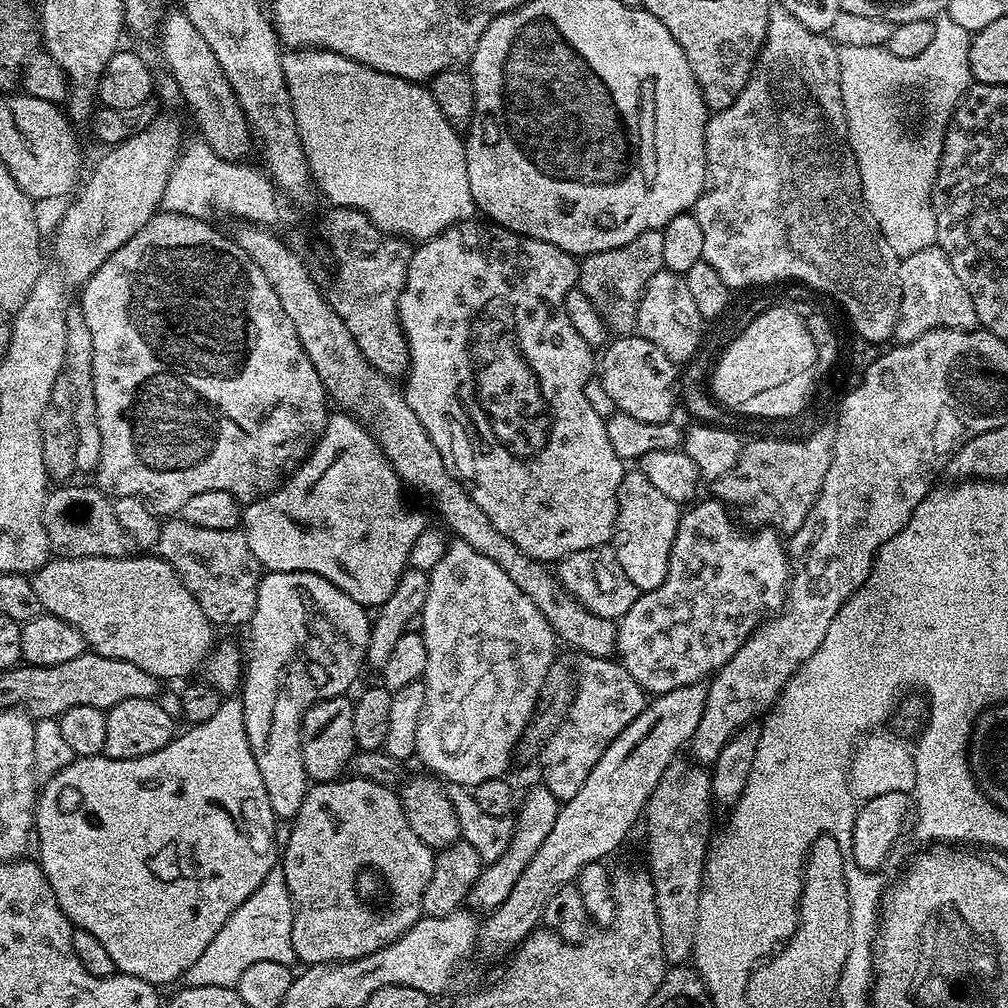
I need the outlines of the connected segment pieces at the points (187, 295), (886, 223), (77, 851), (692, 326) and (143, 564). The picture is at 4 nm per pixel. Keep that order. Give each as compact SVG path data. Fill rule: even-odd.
M167 210L157 211L156 215L150 218L150 222L146 222L146 226L142 226L142 230L138 230L138 234L134 234L122 246L118 246L102 262L102 266L98 266L96 273L82 285L82 291L79 293L79 296L81 296L80 300L78 300L78 306L86 318L86 326L90 330L90 338L94 341L96 429L98 430L98 434L102 436L102 454L94 473L94 479L96 479L94 480L95 487L112 498L117 496L139 496L157 514L179 513L180 507L188 499L194 498L194 494L202 494L202 490L226 490L226 494L230 494L233 498L241 502L251 502L260 499L262 496L268 496L271 492L276 491L284 483L289 473L299 468L301 462L308 457L313 443L319 440L320 435L324 432L324 423L328 421L330 415L330 408L326 403L326 393L322 382L318 378L318 370L314 370L314 366L310 362L306 350L302 350L302 342L298 342L298 334L294 330L294 322L290 322L290 318L286 318L286 310L282 310L282 302L278 302L278 294L274 294L274 286L270 282L266 282L266 274L262 274L262 270L258 270L258 266L254 266L254 262L248 257L246 250L239 248L231 235L223 236L218 229L211 228L208 223L209 221L207 219L198 216L181 216L178 212Z
M946 14L937 16L940 17L935 17L934 20L934 39L924 53L918 54L918 58L894 58L894 54L890 54L887 47L846 46L839 49L844 116L848 120L848 142L860 171L864 204L882 230L886 242L890 242L890 250L894 250L901 258L935 245L936 223L932 209L932 187L940 165L944 131L952 121L960 99L974 83L968 57L972 36ZM908 96L913 96L920 107L921 140L911 140L910 137L904 136L904 124L900 121L900 108L896 105L896 100L904 104Z
M221 699L220 709L218 710L218 714L214 714L214 718L206 718L206 722L193 724L187 730L189 732L181 731L169 744L162 746L162 750L154 750L154 754L146 754L142 758L115 760L101 754L99 756L81 756L73 759L71 764L67 764L65 768L58 769L54 775L47 777L43 781L34 805L34 848L40 851L38 863L44 872L46 882L50 884L50 890L54 892L54 898L58 902L58 906L62 910L64 917L72 923L73 929L81 928L82 930L90 930L90 934L94 934L94 938L98 938L98 942L102 942L102 946L110 954L110 958L114 958L114 966L117 973L125 976L133 976L134 978L142 978L142 982L150 982L157 986L172 984L175 980L179 981L183 977L184 972L190 970L190 966L194 966L194 961L202 955L202 950L206 950L206 946L210 946L210 938L214 938L214 934L218 934L218 930L222 930L226 918L230 918L230 914L234 914L234 910L238 910L238 906L242 906L242 902L246 902L246 898L250 898L250 894L254 894L254 890L258 890L258 886L262 886L266 874L272 868L277 867L278 864L278 840L276 844L276 824L278 825L278 817L274 814L274 810L270 806L270 797L266 795L266 786L262 782L262 774L258 774L258 762L254 762L254 754L248 750L249 736L246 734L243 699Z
M661 270L654 274L654 278L650 278L650 282L646 282L638 302L635 335L646 338L646 342L654 342L654 346L658 346L658 350L662 350L662 354L666 354L673 364L684 366L705 343L704 327L706 321L702 314L698 314L698 305L690 295L683 274Z
M129 554L127 556L119 556L118 558L74 558L73 560L66 560L63 558L50 558L48 561L46 561L43 566L36 569L34 575L31 577L32 585L34 586L34 594L38 594L38 602L40 603L41 609L47 615L50 616L57 616L58 618L62 618L62 622L66 622L70 626L74 626L74 630L78 630L78 634L82 634L82 638L84 639L85 645L91 651L94 651L99 654L99 656L105 656L106 658L118 658L122 662L134 662L134 666L139 666L140 669L146 670L146 674L150 674L153 676L154 679L157 680L157 682L164 682L164 680L180 680L183 681L185 678L183 676L188 676L191 674L192 671L199 669L201 665L203 665L204 661L207 660L209 652L212 651L214 647L214 639L212 640L212 631L214 631L214 625L212 621L208 620L206 618L206 614L202 610L202 606L200 603L198 603L195 598L192 597L192 592L190 591L187 586L184 585L183 582L179 580L178 577L176 577L176 571L170 565L168 565L165 560L161 560L159 555L156 554L136 554L140 556L135 556L135 554Z

